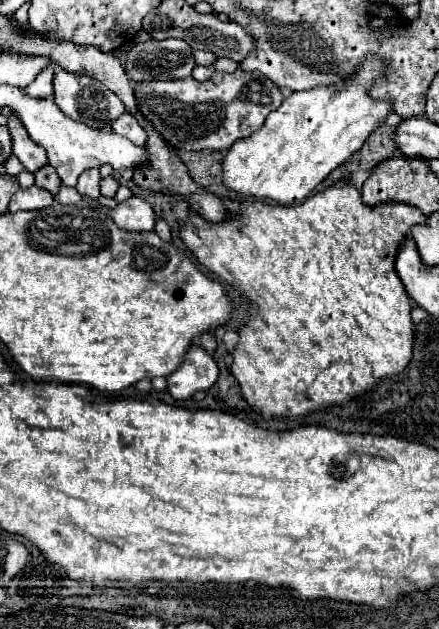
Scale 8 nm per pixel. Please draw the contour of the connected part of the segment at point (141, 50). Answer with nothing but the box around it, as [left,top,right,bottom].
[126,40,192,82]

